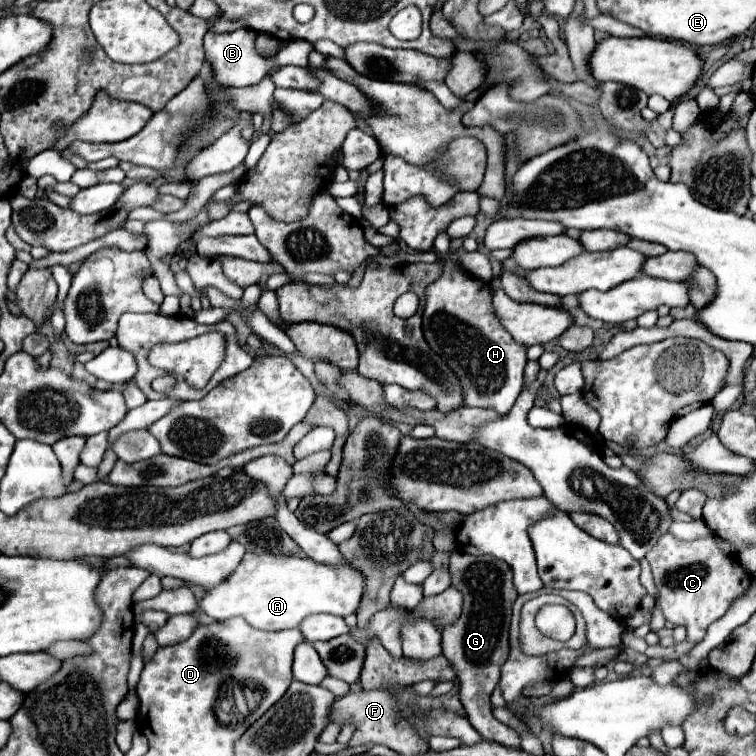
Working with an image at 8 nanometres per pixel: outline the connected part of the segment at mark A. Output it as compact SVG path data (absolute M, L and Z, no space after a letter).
M246 553L236 573L232 573L224 583L220 583L220 587L214 587L212 591L204 593L200 609L216 621L226 621L230 617L242 615L256 629L280 631L294 629L308 615L316 613L332 613L340 617L356 613L364 589L364 575L348 561L344 565L332 567L296 555Z

